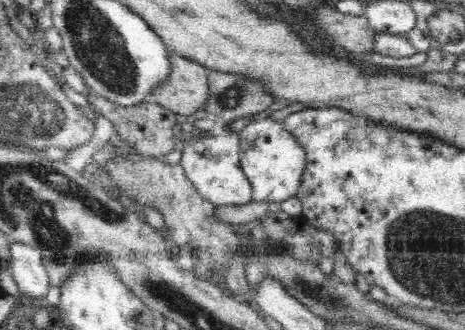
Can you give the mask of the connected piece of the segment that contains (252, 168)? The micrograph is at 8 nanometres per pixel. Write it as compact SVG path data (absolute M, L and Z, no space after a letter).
M270 117L247 121L240 135L240 165L253 190L255 202L273 202L280 204L283 200L297 194L302 186L303 172L307 166L305 149L299 141L283 127L281 120Z

